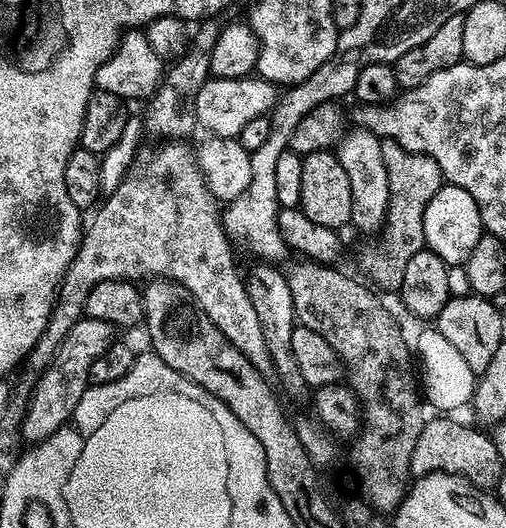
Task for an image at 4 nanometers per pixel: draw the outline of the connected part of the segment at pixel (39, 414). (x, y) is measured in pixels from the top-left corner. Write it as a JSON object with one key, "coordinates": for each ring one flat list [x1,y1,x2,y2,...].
{"coordinates":[[86,315,77,323,73,323,73,331,65,335,65,343,61,343,53,363,47,368,42,379,35,384,35,391,31,395,31,402,27,405,27,415,23,420,24,442,44,441,74,418,77,403,81,403,81,395,85,395,85,391,89,388,87,376,89,367,93,367,93,359,105,355,105,351,109,351,109,347,116,344,115,333,117,333,116,326]]}

